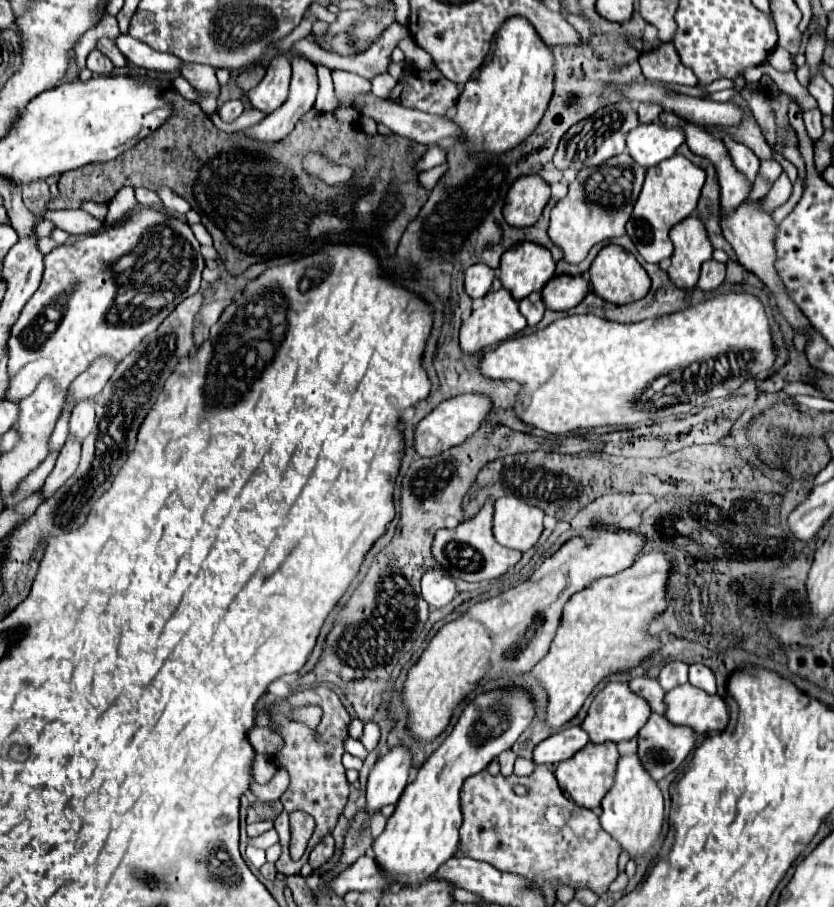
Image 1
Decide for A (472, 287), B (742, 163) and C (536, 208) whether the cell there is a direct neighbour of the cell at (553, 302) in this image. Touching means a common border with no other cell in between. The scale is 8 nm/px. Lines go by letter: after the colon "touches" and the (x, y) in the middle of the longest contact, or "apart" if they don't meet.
A: apart
B: apart
C: apart

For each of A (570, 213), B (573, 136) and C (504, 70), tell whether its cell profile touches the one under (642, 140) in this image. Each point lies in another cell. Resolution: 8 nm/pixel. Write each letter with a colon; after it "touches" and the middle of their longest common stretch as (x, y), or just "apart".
A: touches (635, 161)
B: touches (627, 134)
C: apart

